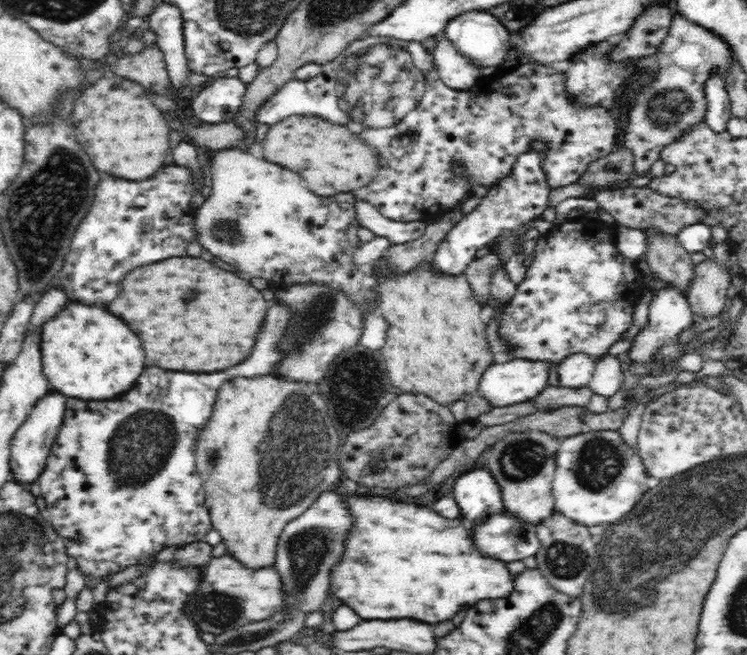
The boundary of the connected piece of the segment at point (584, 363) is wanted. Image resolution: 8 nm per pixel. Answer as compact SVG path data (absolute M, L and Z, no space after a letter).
M587 352L569 354L557 363L560 385L580 388L586 387L596 368L597 359Z

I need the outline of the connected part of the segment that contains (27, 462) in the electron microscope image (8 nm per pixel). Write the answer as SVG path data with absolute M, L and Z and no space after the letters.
M48 394L38 400L38 404L32 408L26 420L23 420L22 424L19 424L19 428L14 431L9 465L11 480L20 486L29 488L30 485L38 482L49 456L51 444L54 442L62 422L62 408L64 408L64 396Z

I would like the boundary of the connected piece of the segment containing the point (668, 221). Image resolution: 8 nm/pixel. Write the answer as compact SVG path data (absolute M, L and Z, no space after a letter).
M635 186L610 190L598 190L592 197L598 206L615 218L616 225L637 229L656 237L678 237L678 234L692 224L700 224L706 220L709 211L704 209L696 199L688 197L671 197L652 191L646 186Z

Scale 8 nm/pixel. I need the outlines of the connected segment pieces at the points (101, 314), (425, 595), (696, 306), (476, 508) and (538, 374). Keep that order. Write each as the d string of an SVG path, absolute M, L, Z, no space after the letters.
M74 302L70 306L70 312L66 312L66 316L61 315L50 320L45 330L46 336L42 342L44 372L50 384L64 396L82 398L82 400L114 400L120 394L130 392L144 372L144 350L140 338L134 332L130 332L130 328L122 324L122 320L104 312L100 306L90 308L85 304Z
M352 495L348 501L356 515L356 534L350 540L344 562L332 576L332 586L336 596L344 598L362 618L418 618L418 622L436 626L464 614L464 608L472 606L470 602L507 598L517 588L517 576L510 572L508 562L480 550L476 532L460 518L450 520L415 504L392 502L381 497Z
M705 260L695 265L696 276L686 296L689 312L698 318L714 320L726 310L726 289L730 284L729 274L715 261Z
M474 467L461 472L454 482L452 496L460 516L472 522L484 522L503 511L499 486L486 469Z
M507 357L494 360L478 379L479 395L486 399L489 406L501 407L528 401L548 382L548 362L530 360L522 357Z

